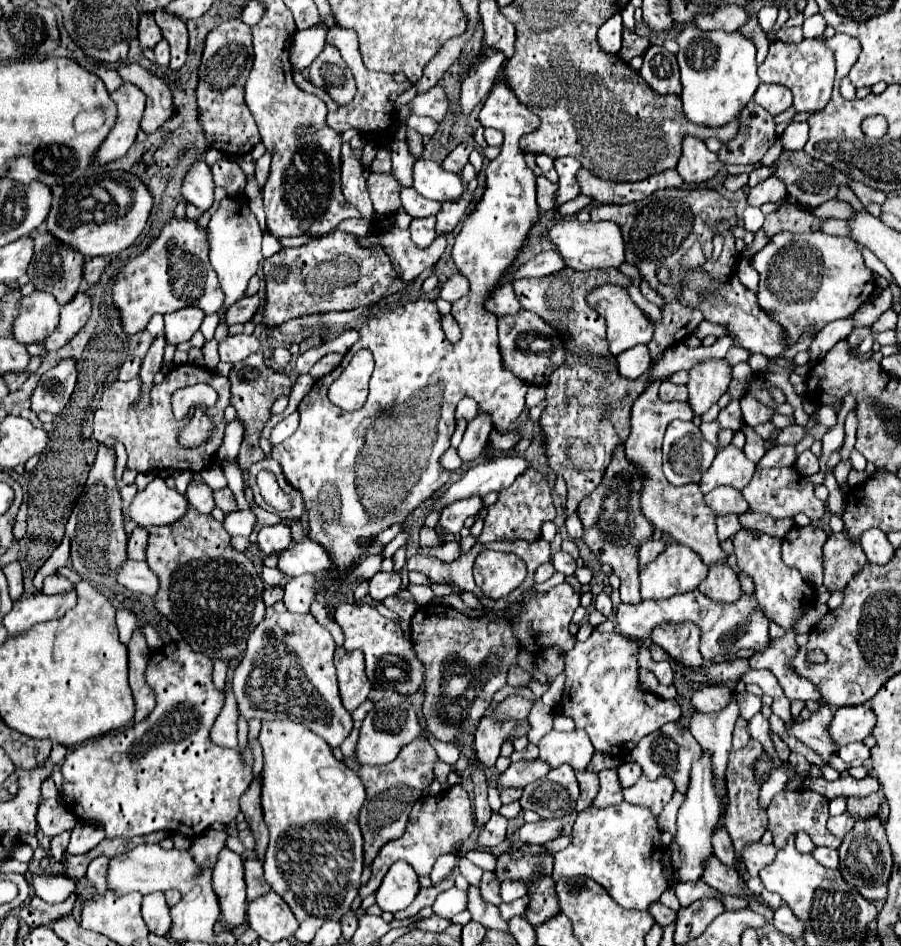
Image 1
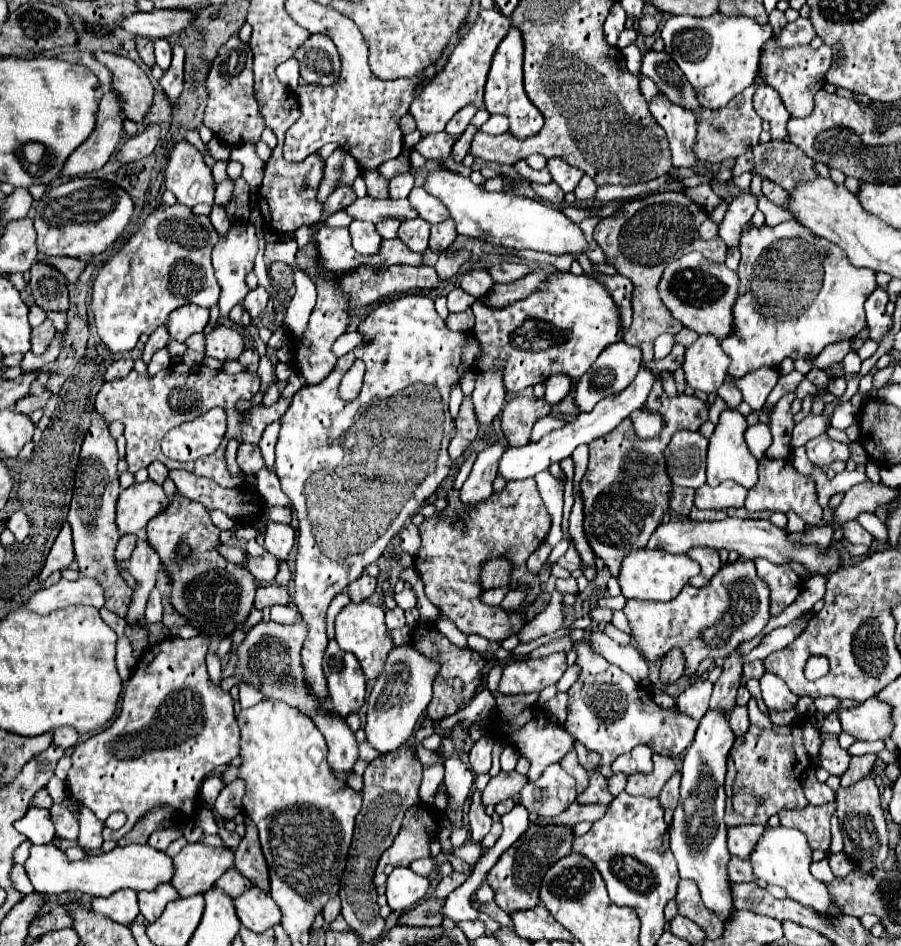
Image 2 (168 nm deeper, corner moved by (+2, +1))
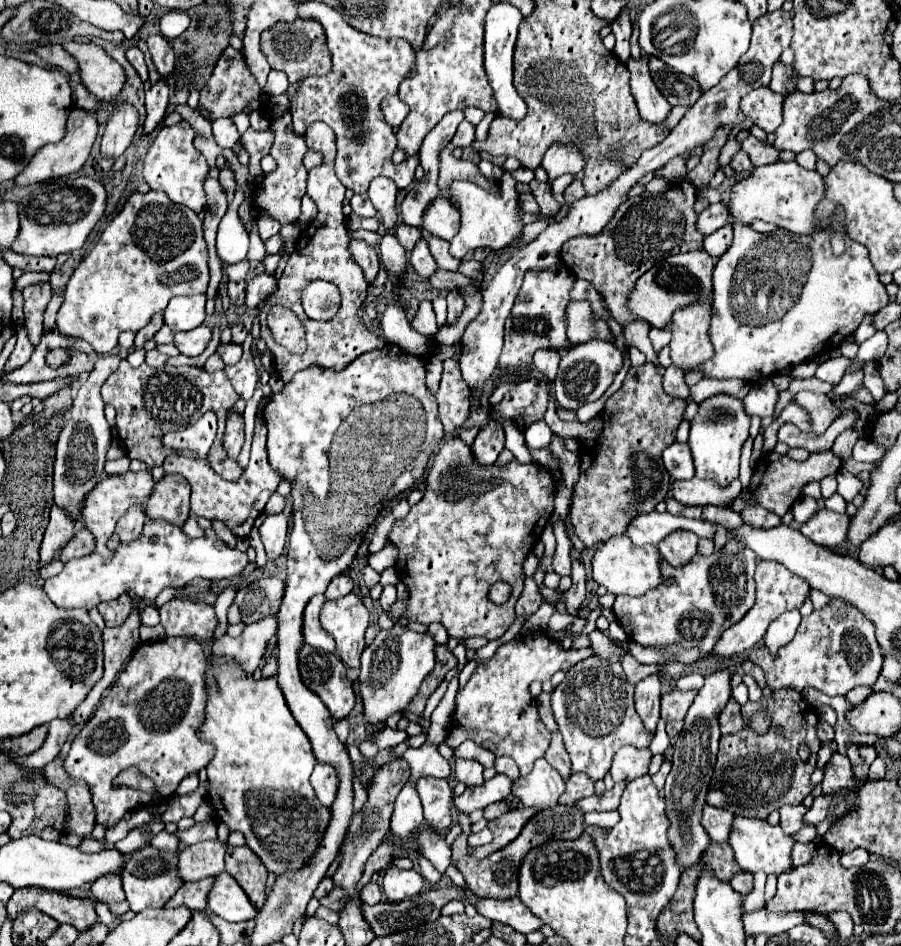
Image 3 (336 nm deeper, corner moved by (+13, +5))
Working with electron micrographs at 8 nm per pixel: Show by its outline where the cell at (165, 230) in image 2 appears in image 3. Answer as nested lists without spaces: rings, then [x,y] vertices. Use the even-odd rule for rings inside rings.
[[[163,192],[131,194],[123,210],[107,224],[95,248],[75,268],[63,306],[57,312],[57,330],[69,336],[85,338],[97,354],[109,354],[117,346],[121,332],[139,332],[153,314],[165,310],[173,296],[205,294],[209,284],[207,244],[203,240],[203,224],[195,212],[181,204],[171,204]]]

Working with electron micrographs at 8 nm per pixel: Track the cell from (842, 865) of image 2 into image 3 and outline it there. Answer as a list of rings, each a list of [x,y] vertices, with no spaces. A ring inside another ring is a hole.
[[[857,848],[853,852],[847,852],[847,854],[841,854],[841,864],[845,868],[851,868],[851,866],[863,866],[869,862],[869,852],[863,850],[863,848]]]

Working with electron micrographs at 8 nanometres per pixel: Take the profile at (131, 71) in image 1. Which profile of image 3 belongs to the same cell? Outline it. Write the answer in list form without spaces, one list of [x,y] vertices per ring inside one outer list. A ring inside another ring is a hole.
[[[65,42],[63,48],[77,58],[79,74],[87,90],[105,104],[115,104],[123,86],[125,86],[125,70],[117,60],[113,60],[101,46],[97,44],[79,44]]]

